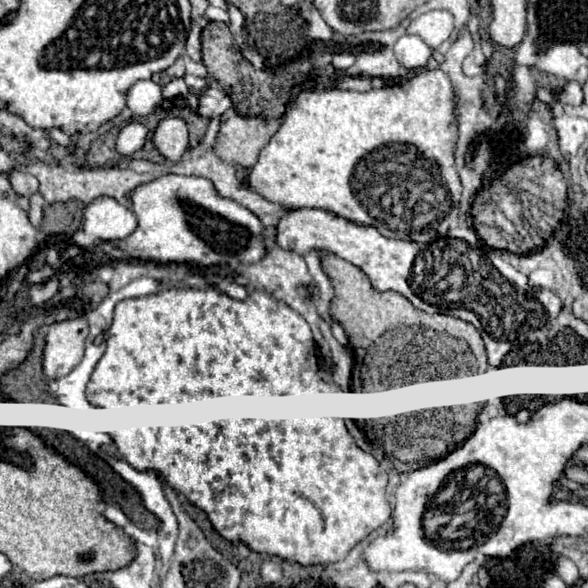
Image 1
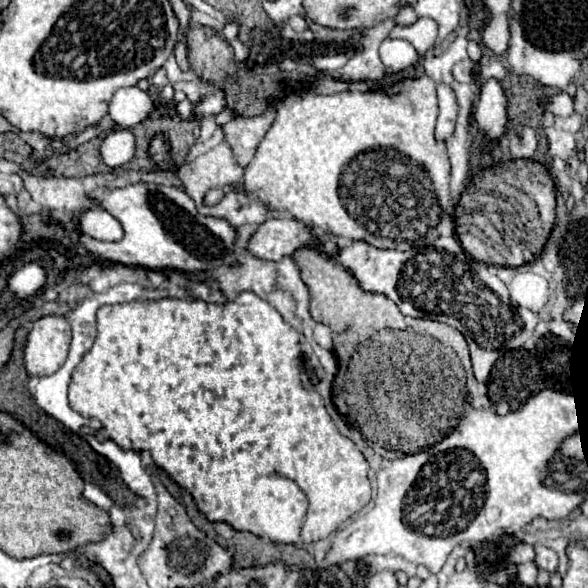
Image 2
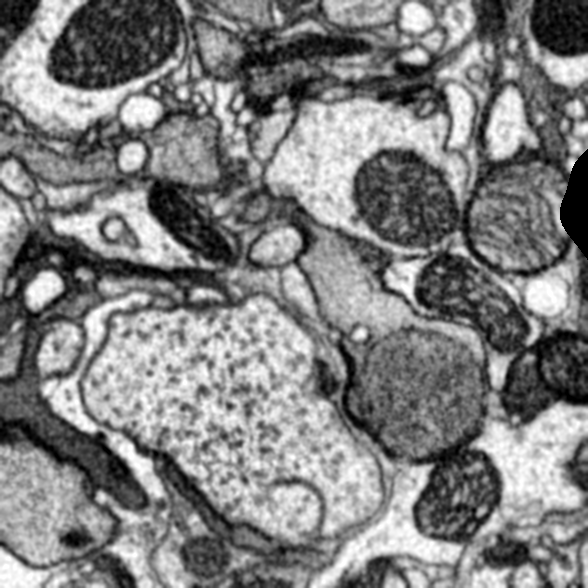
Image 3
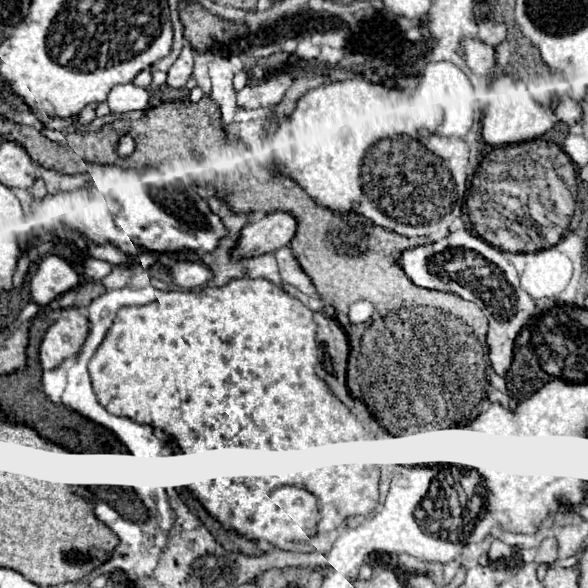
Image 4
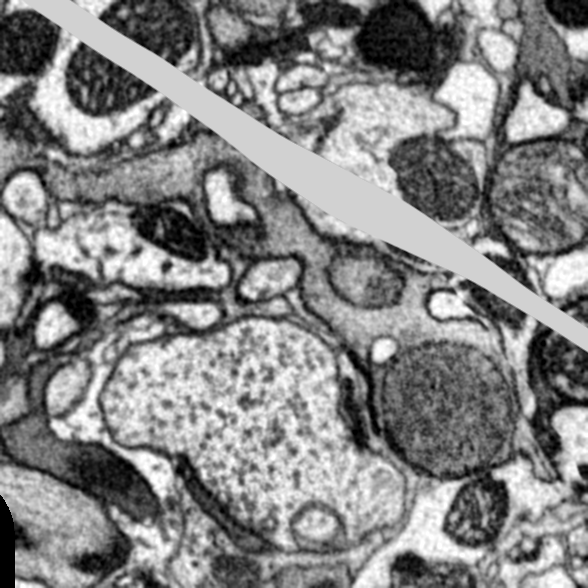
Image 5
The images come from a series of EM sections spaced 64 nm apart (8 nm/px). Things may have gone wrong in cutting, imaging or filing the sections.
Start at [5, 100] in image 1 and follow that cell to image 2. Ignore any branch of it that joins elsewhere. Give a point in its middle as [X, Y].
[78, 29]

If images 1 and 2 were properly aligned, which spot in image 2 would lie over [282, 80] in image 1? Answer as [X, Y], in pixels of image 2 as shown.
[269, 86]

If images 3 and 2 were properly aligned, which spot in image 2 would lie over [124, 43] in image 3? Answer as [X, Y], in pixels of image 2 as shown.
[111, 37]

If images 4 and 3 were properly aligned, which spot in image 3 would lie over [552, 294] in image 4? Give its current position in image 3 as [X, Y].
[552, 317]

